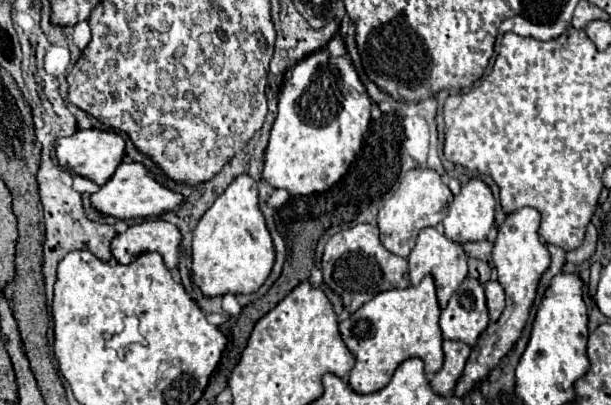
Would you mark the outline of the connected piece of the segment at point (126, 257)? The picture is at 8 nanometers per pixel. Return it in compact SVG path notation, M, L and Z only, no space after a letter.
M148 220L130 226L124 234L118 234L112 240L112 256L120 264L130 264L144 252L158 252L164 258L164 264L172 270L178 266L180 240L182 236L174 224Z

